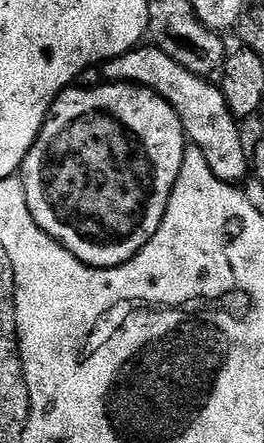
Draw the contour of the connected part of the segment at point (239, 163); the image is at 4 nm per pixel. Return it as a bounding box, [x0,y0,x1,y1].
[101,43,248,183]

